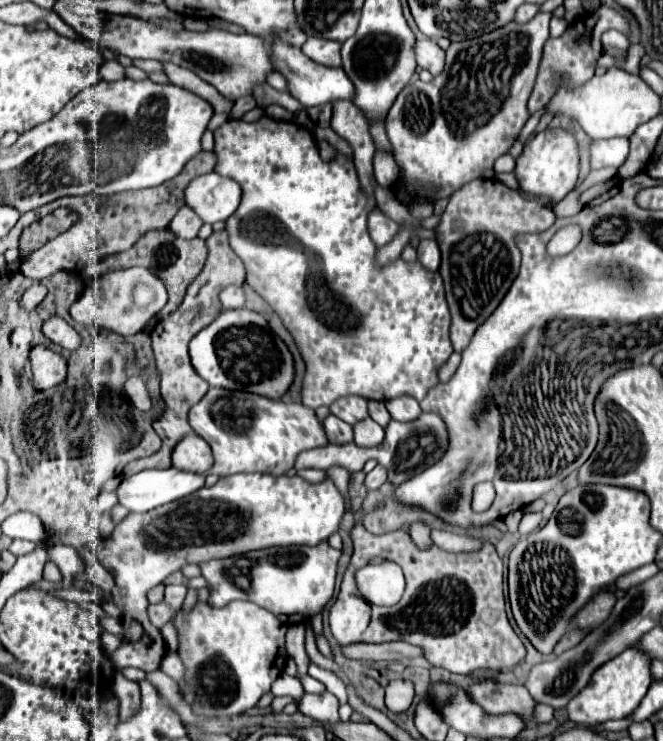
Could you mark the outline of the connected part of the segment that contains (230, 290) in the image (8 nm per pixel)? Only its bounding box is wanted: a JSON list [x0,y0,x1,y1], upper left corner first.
[220,285,244,309]

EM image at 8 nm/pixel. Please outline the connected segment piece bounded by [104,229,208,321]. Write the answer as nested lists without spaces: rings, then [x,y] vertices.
[[[160,229],[160,231],[148,231],[146,235],[142,235],[136,245],[124,253],[118,253],[118,255],[112,255],[106,259],[106,267],[104,271],[108,269],[120,269],[120,267],[134,267],[134,265],[140,265],[140,267],[146,267],[148,271],[152,271],[154,275],[158,275],[162,279],[162,283],[166,285],[168,289],[168,303],[164,305],[164,309],[158,311],[156,319],[166,319],[172,311],[176,311],[184,299],[184,291],[188,287],[188,283],[192,283],[192,279],[198,275],[198,271],[204,267],[204,259],[206,259],[206,243],[202,239],[190,239],[190,241],[184,241],[184,239],[176,239],[168,229]]]

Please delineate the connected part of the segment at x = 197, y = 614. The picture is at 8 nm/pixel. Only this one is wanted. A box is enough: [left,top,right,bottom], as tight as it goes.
[172,601,288,717]

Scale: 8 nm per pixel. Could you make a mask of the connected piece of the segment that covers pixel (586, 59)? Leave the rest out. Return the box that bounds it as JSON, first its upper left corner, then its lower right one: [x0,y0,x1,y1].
[528,5,628,113]

